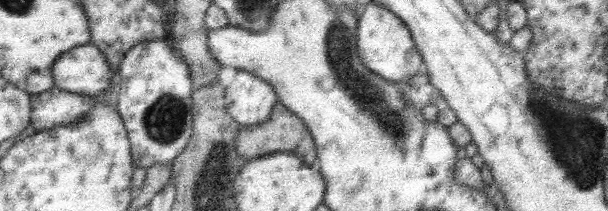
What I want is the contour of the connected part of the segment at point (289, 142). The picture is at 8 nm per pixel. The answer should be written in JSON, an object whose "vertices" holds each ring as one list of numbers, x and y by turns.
{"vertices":[[276,102,268,119,254,127,242,127,236,133,234,139,234,149,242,161,274,153,274,151,288,151,288,153,301,159,305,165,315,165,315,147,308,130,303,125,303,121,298,119,293,113,290,113,280,102]]}

